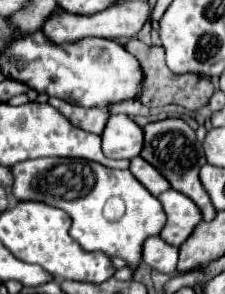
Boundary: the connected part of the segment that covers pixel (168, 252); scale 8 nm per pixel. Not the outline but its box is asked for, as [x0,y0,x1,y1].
[143,236,187,276]

